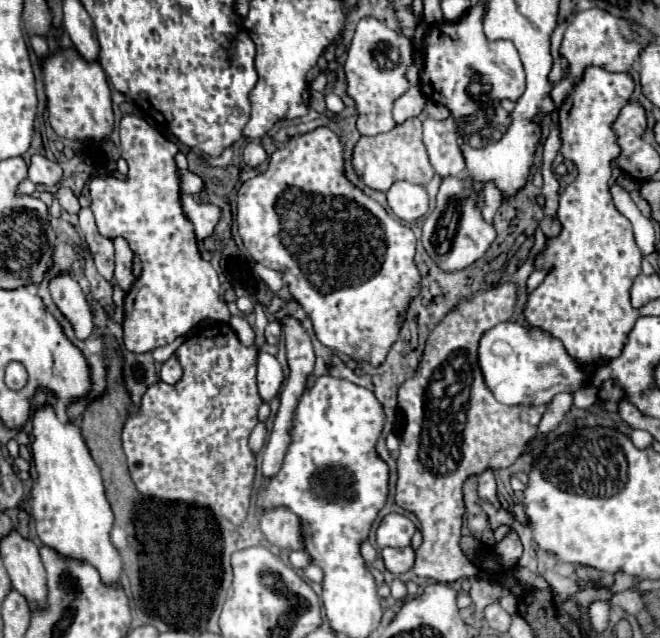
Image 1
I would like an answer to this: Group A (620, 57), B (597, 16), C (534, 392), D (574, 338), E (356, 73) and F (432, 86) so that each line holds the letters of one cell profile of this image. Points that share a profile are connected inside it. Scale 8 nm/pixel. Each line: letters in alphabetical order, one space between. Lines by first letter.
A B
C
D
E
F

